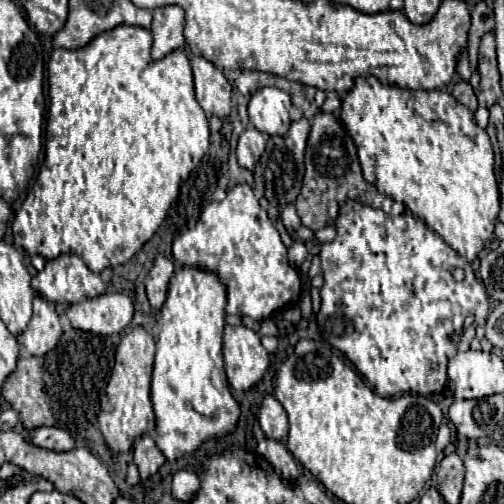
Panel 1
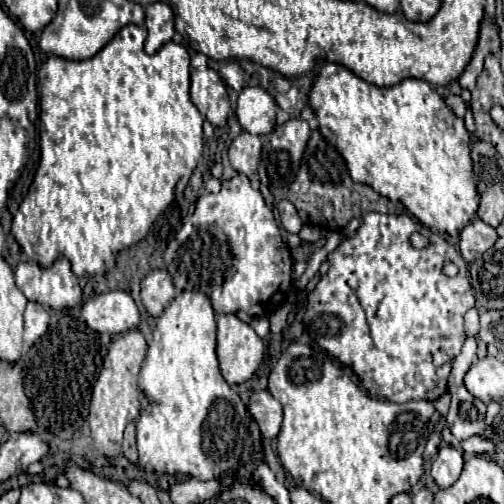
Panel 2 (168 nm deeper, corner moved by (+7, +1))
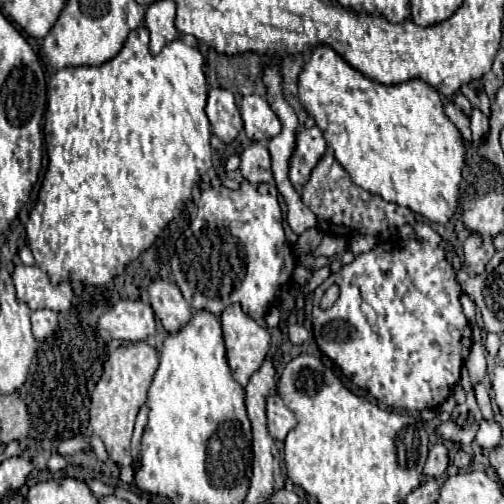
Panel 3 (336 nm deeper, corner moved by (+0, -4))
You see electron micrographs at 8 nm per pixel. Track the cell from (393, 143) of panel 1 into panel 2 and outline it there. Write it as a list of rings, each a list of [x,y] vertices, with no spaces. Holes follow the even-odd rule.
[[[320,62],[320,64],[318,64],[318,76],[314,78],[314,84],[312,84],[310,92],[308,92],[308,104],[310,104],[310,108],[316,112],[320,134],[326,138],[328,144],[332,144],[332,146],[342,154],[342,158],[346,160],[350,178],[352,178],[354,182],[362,182],[362,184],[372,186],[380,196],[386,196],[388,200],[400,200],[400,202],[406,206],[406,210],[410,210],[424,226],[428,226],[430,230],[436,230],[436,232],[446,232],[446,234],[454,236],[454,234],[458,234],[472,218],[476,218],[476,186],[472,186],[470,134],[468,134],[468,130],[464,128],[464,120],[462,120],[462,118],[456,118],[456,114],[452,114],[452,110],[448,110],[446,102],[436,94],[436,90],[432,90],[432,88],[428,86],[426,80],[406,78],[406,80],[402,80],[402,82],[396,84],[396,86],[380,88],[380,86],[374,86],[374,84],[364,82],[364,80],[358,78],[354,72],[350,72],[346,66],[340,66],[340,64],[334,64],[334,62]]]

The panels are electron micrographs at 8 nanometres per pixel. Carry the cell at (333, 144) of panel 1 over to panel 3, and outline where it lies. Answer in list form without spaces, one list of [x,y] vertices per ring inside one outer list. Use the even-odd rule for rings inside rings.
[[[331,149],[325,151],[323,159],[311,171],[309,181],[303,185],[301,199],[315,213],[317,227],[325,235],[333,235],[333,237],[377,235],[387,229],[399,229],[406,224],[413,226],[416,223],[415,214],[409,208],[389,203],[389,201],[381,199],[379,195],[359,189],[353,183],[353,179],[349,177],[349,173],[337,163]]]

